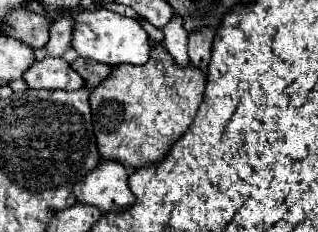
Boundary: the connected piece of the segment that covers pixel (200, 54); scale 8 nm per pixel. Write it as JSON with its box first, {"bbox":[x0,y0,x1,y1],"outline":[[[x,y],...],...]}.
{"bbox":[189,28,213,70],"outline":[[[203,28],[193,34],[189,34],[189,58],[191,64],[199,70],[207,70],[207,64],[211,60],[211,42],[213,42],[213,30]]]}

